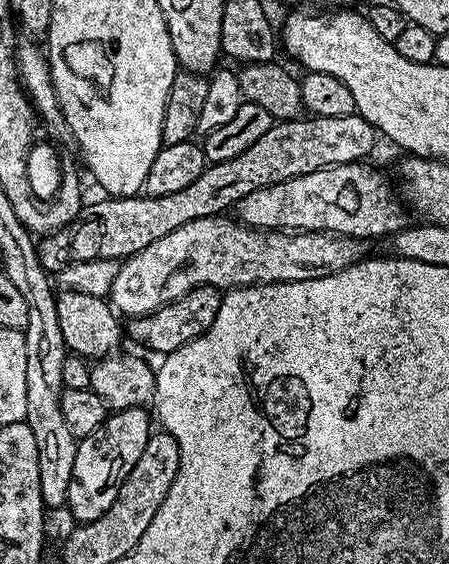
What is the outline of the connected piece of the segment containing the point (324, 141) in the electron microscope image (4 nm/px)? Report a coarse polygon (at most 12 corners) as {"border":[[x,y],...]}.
{"border":[[358,113],[272,122],[181,193],[144,200],[154,238],[219,217],[241,197],[366,160]]}

